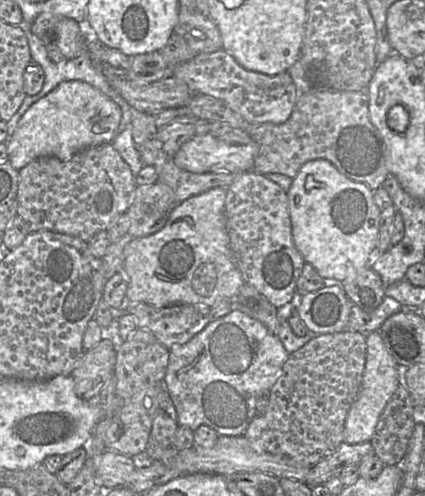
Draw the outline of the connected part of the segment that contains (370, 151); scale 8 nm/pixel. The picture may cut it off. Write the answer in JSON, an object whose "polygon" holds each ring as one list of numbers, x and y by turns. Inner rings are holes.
{"polygon":[[310,90,298,96,287,121,251,124,246,131,258,146,251,171,279,173,294,178,302,165,326,159,348,179,366,184,372,191,390,175,383,138,369,119,367,91]]}

